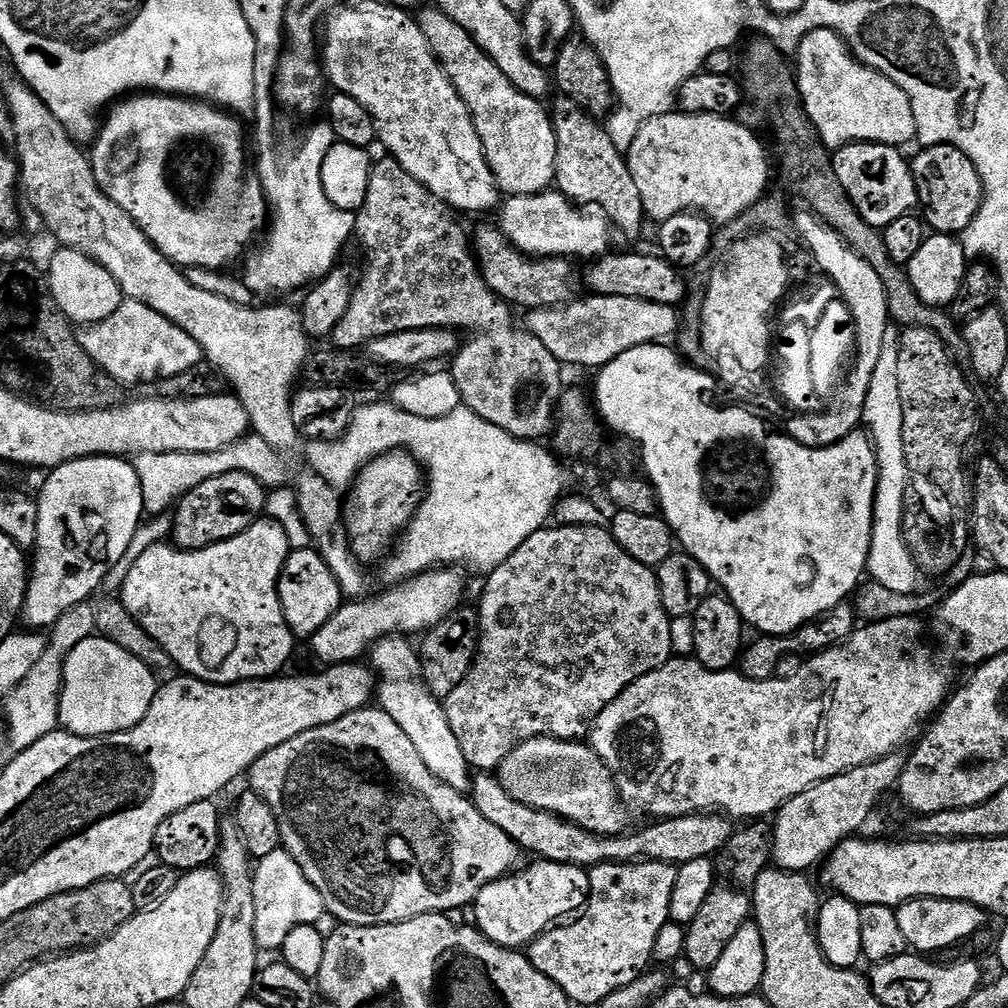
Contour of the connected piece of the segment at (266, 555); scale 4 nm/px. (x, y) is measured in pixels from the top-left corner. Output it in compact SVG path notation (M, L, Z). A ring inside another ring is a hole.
M261 518L256 521L256 523L251 524L248 529L246 529L242 534L238 534L234 538L230 538L229 540L223 540L222 542L218 542L217 544L212 544L208 548L199 548L198 550L194 550L193 552L187 550L181 550L171 543L168 542L157 542L151 544L146 551L138 558L136 562L134 562L134 566L130 567L130 572L126 574L125 582L123 584L122 589L122 603L126 611L139 622L141 626L147 630L147 632L156 639L157 642L160 643L162 647L166 650L166 654L170 654L170 658L172 659L173 665L181 673L193 676L194 678L198 678L199 680L205 680L208 684L240 684L244 680L267 680L269 678L275 677L277 674L283 673L285 671L284 663L287 662L288 659L292 656L292 643L294 643L294 637L292 631L288 629L288 623L286 622L286 618L284 617L284 611L282 610L282 606L280 605L280 571L284 569L284 560L287 558L290 551L290 545L288 545L288 536L283 532L282 529L279 528L276 524L271 524L268 521L268 518Z

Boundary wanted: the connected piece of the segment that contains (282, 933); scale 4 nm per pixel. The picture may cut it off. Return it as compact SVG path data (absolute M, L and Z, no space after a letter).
M285 850L266 854L255 861L252 881L254 882L254 934L256 947L261 953L283 949L286 934L298 926L319 925L324 916L325 893L308 881L300 864Z

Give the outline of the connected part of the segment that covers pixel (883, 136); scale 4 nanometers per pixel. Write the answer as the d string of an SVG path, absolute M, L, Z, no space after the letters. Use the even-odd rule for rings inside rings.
M819 28L804 33L794 56L794 71L806 114L829 150L848 144L905 146L916 140L916 119L906 90L860 63L837 32Z

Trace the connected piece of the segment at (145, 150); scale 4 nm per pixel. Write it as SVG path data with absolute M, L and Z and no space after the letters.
M132 94L103 117L91 145L92 169L100 189L130 214L165 258L181 269L224 268L234 263L251 246L256 232L263 233L269 223L264 188L255 175L248 176L248 144L239 123L243 124L233 113L195 98Z

